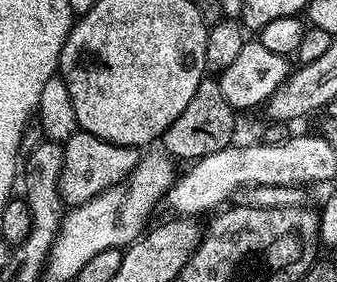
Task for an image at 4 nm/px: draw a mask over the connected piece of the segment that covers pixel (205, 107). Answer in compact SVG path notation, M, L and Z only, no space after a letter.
M205 78L193 98L189 98L189 106L173 118L173 122L165 129L161 137L162 151L176 161L187 160L194 162L205 158L209 154L217 154L217 150L225 150L232 147L235 136L236 109L225 102L225 94L221 94L221 86L218 79Z

